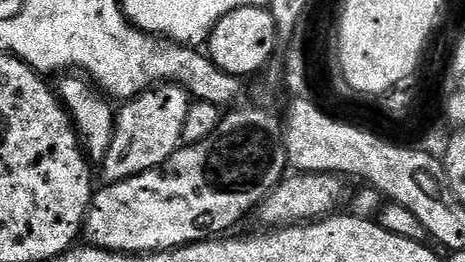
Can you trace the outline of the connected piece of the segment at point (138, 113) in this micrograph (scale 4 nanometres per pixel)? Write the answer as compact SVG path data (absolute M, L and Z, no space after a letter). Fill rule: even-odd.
M168 82L149 88L126 101L115 112L115 129L109 150L101 162L104 185L119 184L142 172L161 168L183 144L183 115L191 109L193 97L182 84Z

